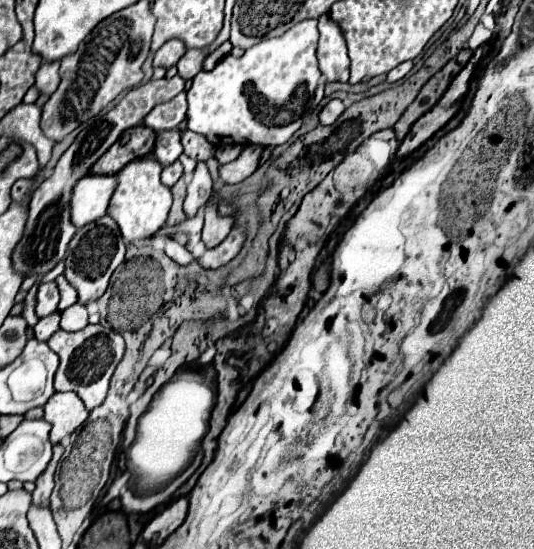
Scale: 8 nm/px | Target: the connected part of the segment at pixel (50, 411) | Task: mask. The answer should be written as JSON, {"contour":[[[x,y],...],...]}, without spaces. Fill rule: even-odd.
{"contour":[[[54,393],[44,405],[44,419],[52,425],[50,441],[56,445],[66,435],[72,435],[88,419],[88,411],[74,393]]]}

